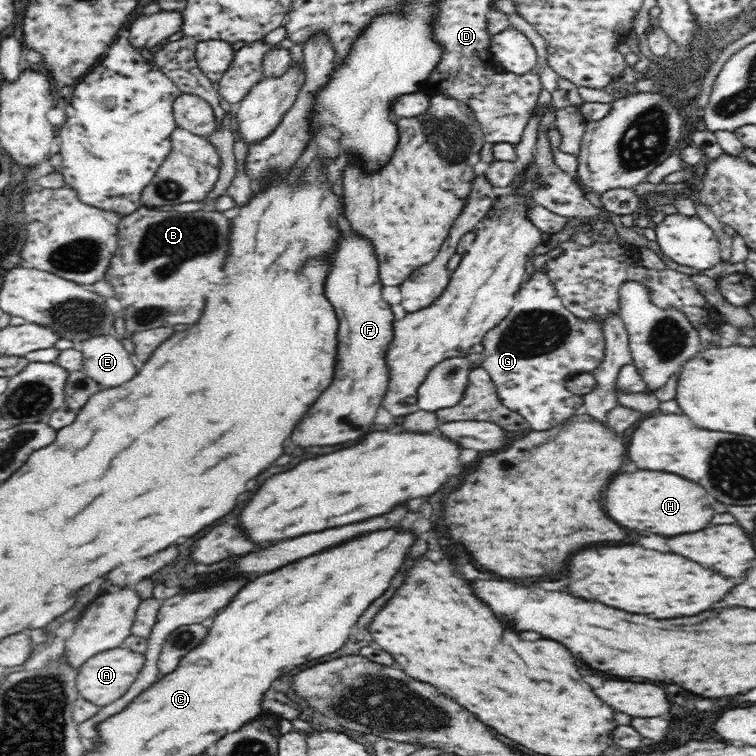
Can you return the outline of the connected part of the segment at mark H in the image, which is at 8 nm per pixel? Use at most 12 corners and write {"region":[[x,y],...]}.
{"region":[[672,472],[614,476],[612,520],[664,536],[706,528],[712,498]]}

